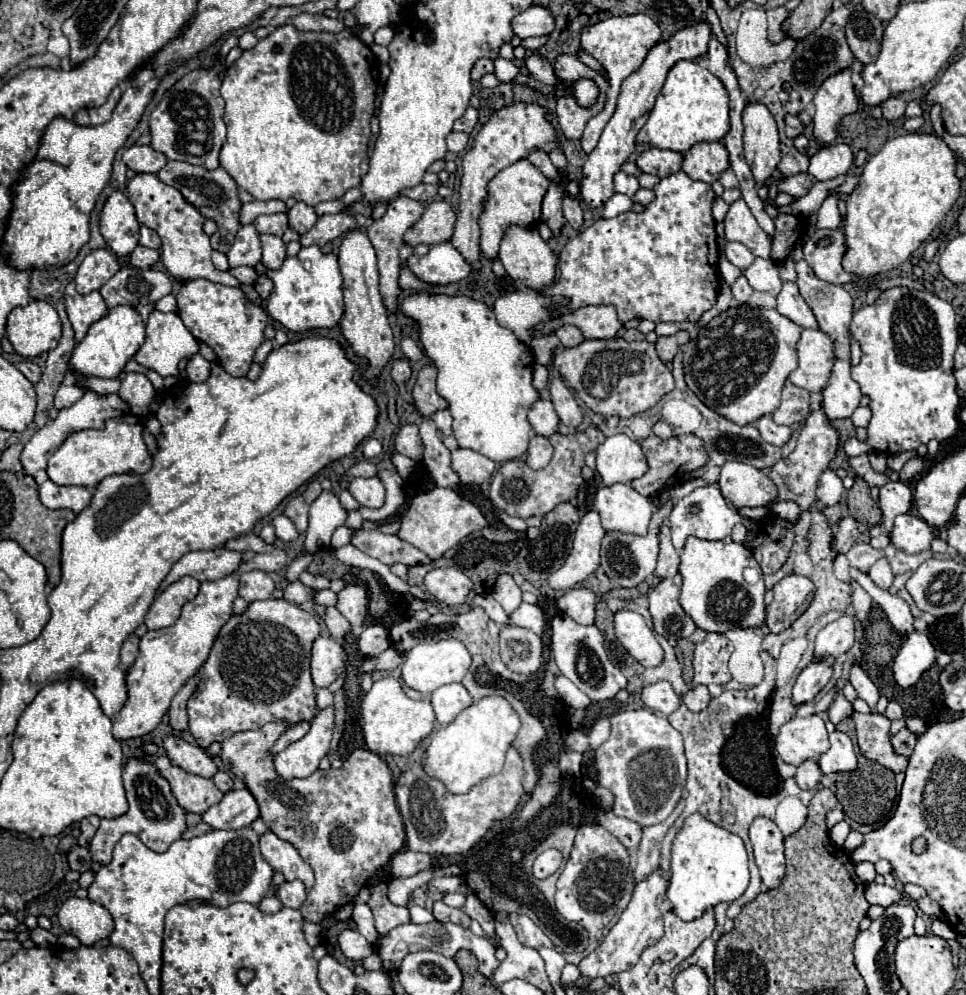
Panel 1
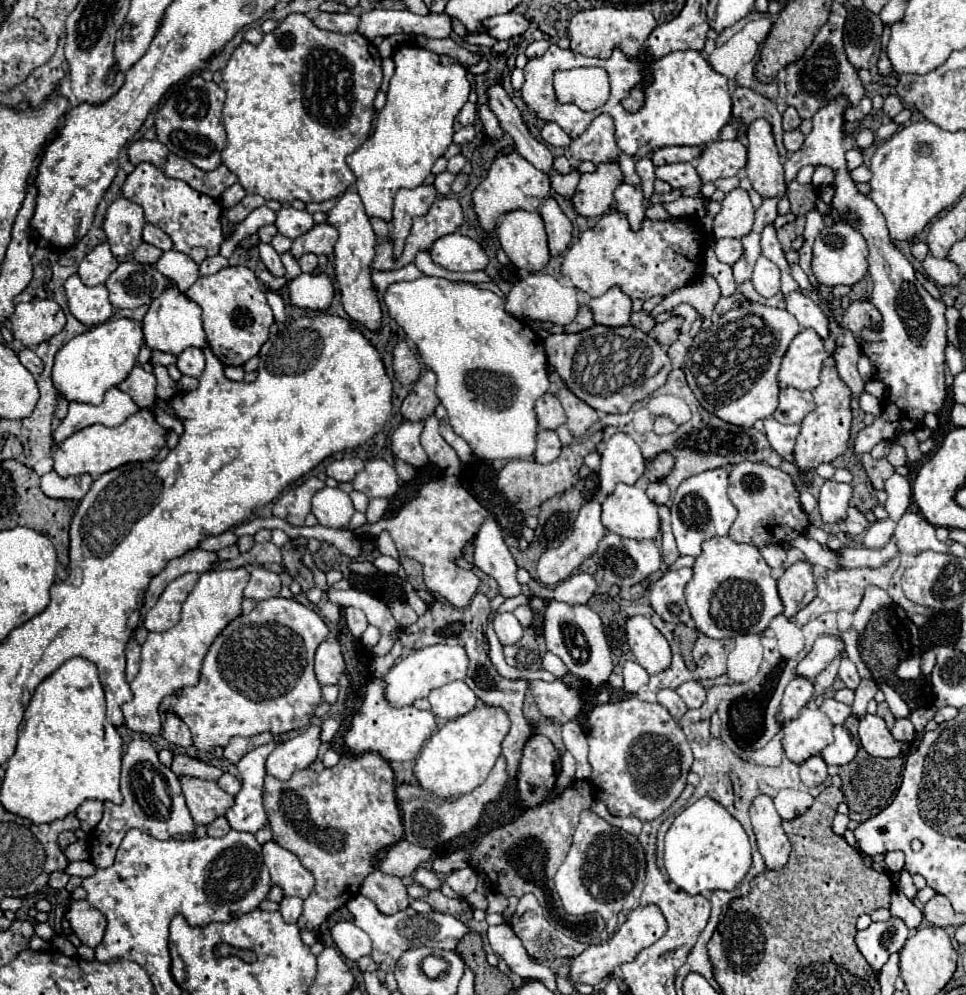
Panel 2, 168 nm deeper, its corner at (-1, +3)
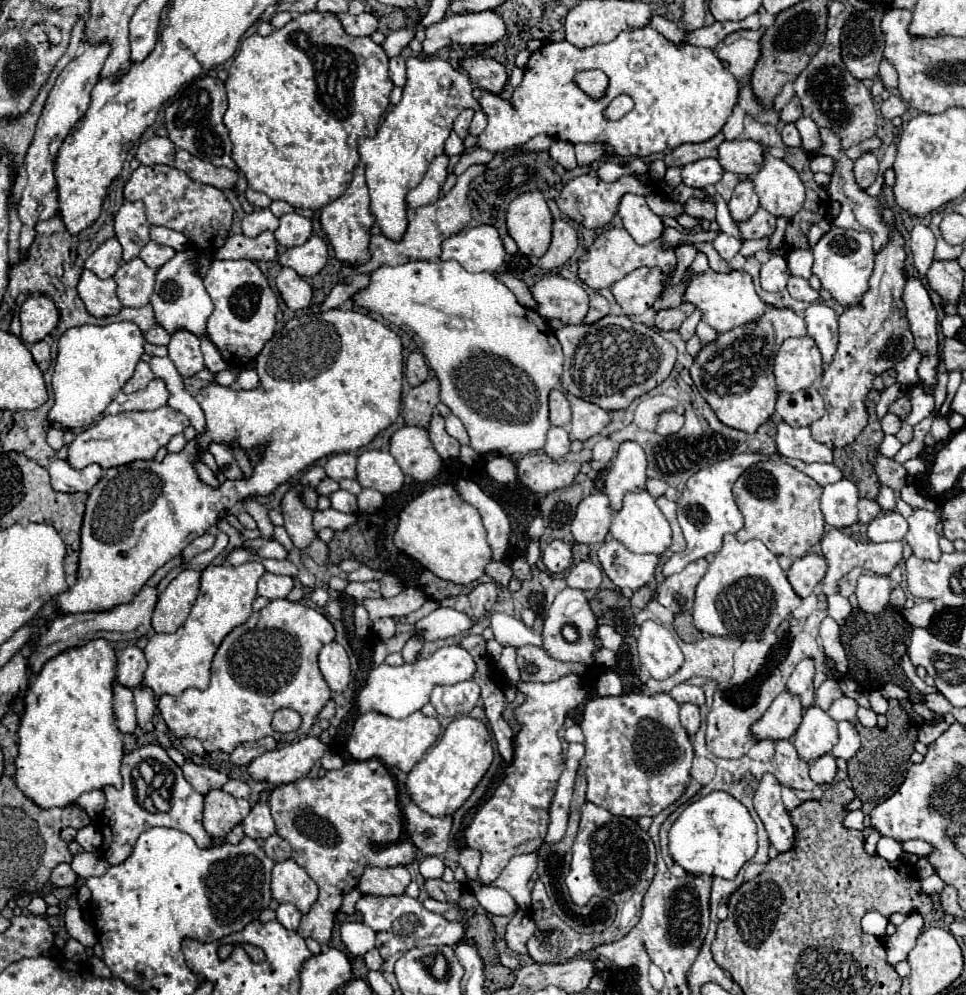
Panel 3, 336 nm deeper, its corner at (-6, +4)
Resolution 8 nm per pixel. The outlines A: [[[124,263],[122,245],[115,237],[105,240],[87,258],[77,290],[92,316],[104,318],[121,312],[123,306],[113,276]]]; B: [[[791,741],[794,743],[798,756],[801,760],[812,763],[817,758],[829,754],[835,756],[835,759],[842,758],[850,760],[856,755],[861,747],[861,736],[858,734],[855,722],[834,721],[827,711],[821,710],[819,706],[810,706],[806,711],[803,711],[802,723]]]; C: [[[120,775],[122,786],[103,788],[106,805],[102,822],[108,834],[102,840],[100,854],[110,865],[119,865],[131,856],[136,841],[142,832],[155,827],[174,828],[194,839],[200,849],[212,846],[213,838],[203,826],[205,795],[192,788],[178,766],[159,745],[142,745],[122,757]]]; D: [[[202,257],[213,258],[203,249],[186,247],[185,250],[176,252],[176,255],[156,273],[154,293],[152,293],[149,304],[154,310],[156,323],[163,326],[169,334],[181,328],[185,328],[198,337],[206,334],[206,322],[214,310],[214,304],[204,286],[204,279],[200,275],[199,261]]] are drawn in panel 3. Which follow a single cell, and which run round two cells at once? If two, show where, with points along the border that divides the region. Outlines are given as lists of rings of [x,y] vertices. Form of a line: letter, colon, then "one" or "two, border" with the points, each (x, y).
A: two, border (85, 269), (90, 269), (102, 278), (112, 277)
B: two, border (837, 722), (838, 739), (831, 753)
C: one
D: one

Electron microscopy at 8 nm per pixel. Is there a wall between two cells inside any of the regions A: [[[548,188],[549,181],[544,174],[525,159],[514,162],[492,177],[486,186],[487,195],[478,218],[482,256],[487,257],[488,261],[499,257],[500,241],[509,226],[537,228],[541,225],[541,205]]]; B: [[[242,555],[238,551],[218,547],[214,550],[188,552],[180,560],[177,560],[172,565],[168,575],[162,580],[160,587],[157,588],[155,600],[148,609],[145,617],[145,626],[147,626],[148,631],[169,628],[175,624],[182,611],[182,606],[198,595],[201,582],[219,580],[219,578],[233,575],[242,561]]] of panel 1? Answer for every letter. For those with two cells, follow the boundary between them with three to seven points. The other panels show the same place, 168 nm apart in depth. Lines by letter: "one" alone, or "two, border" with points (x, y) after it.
A: one
B: two, border (200, 582), (191, 575), (184, 575), (170, 583), (157, 595)

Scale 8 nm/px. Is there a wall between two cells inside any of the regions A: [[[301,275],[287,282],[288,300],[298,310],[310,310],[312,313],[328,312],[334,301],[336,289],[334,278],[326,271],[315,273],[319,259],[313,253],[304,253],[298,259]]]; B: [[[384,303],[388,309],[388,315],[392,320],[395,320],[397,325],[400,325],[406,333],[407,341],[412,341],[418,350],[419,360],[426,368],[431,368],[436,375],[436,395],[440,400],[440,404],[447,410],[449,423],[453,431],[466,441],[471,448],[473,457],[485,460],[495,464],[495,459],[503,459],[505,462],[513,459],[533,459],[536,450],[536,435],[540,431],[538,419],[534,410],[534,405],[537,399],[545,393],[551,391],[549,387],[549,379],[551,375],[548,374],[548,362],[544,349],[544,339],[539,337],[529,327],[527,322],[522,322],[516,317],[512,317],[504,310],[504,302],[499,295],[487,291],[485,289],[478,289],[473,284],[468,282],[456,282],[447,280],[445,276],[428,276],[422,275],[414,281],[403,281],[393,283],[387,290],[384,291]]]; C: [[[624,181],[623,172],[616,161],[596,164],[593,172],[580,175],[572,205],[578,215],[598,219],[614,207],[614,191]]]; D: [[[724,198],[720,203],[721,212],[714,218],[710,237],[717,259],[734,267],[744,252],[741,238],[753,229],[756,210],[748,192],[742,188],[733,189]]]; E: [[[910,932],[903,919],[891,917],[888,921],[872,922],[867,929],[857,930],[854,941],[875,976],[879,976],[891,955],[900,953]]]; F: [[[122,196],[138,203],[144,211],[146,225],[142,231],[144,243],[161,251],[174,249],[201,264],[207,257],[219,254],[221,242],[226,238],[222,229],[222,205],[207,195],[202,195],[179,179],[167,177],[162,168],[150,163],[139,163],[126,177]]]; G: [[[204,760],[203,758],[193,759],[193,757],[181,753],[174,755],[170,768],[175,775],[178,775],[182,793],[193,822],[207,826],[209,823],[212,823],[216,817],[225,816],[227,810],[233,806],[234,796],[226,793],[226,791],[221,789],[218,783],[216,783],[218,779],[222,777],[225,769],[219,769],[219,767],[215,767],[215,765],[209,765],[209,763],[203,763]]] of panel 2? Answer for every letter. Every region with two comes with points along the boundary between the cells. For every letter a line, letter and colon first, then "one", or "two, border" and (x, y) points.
A: one
B: one
C: one
D: two, border (713, 240), (724, 237), (734, 237), (740, 240)
E: one
F: two, border (146, 223), (151, 222), (158, 226), (170, 238), (172, 247)
G: two, border (178, 776), (190, 775), (216, 781)

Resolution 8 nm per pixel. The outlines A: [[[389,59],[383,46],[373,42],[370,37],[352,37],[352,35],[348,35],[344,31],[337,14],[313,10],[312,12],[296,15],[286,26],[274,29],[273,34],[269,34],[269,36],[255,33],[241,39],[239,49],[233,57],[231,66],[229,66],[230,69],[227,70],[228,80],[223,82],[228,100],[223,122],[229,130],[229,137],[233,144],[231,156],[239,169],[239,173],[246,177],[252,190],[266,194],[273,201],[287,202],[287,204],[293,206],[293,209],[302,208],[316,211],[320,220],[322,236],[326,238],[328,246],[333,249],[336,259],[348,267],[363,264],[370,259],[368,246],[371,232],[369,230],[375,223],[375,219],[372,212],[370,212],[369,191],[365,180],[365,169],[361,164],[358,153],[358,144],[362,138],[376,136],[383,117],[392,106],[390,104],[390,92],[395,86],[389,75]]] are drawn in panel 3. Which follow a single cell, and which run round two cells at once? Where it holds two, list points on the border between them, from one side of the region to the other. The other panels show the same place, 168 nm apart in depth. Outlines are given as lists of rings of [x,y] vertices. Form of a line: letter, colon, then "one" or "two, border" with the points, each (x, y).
A: two, border (360, 163), (353, 168), (352, 177), (346, 189), (336, 199), (324, 205), (317, 212)

